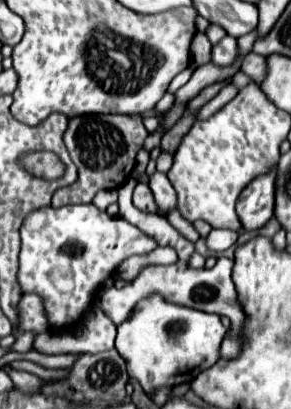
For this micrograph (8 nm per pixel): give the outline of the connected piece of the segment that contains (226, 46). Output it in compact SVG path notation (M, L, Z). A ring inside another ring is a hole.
M223 37L217 45L213 45L213 51L211 51L211 63L219 65L219 67L225 67L225 65L231 65L237 57L237 41L233 37Z

